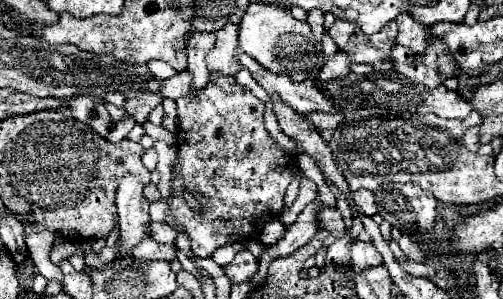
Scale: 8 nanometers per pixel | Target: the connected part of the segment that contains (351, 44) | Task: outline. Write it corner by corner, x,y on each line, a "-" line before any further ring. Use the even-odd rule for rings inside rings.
335,20
335,24
327,30
329,36
335,40
339,50
345,50
351,62
369,64
377,72
387,72
393,68
391,64
391,46
395,44
397,24
387,24
381,32
371,36
363,34
357,24

